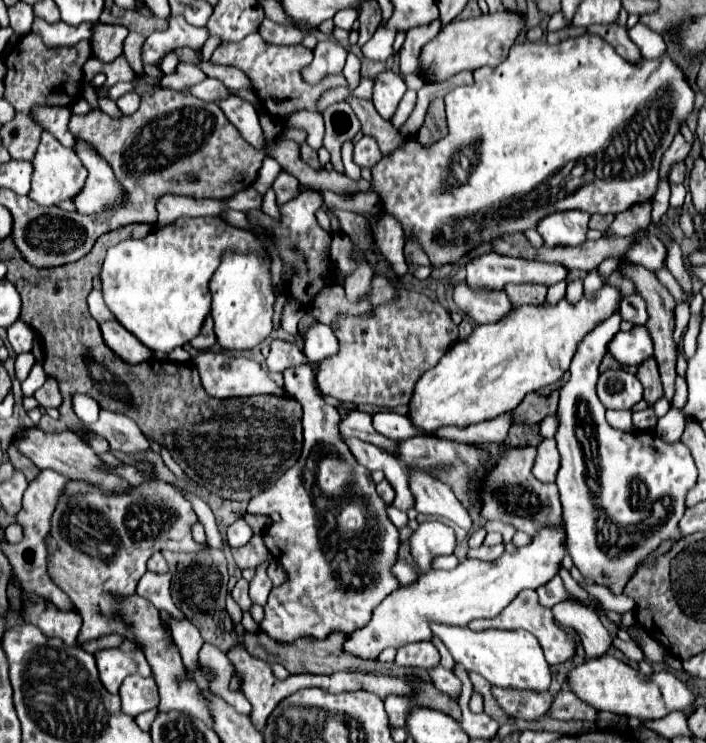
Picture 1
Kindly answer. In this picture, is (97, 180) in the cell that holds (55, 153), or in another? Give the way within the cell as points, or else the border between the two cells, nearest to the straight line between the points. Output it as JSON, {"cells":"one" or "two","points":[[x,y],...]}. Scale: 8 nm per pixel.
{"cells":"two","points":[[70,200],[73,196],[78,195],[81,188],[85,185],[85,180],[88,176],[88,170],[83,166],[82,160],[75,154],[72,148]]}

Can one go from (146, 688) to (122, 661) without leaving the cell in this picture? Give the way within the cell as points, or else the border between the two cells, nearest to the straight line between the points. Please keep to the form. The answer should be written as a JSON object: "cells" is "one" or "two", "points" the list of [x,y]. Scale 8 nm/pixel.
{"cells":"two","points":[[118,695],[121,684],[123,683],[123,680],[125,680],[125,678],[128,678],[132,675],[141,675],[144,677],[152,676]]}

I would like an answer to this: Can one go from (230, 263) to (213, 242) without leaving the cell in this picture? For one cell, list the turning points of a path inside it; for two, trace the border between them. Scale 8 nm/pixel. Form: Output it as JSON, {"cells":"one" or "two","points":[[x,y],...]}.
{"cells":"two","points":[[209,316],[210,305],[212,304],[209,288],[210,279],[219,267],[225,252],[255,253],[269,260]]}

